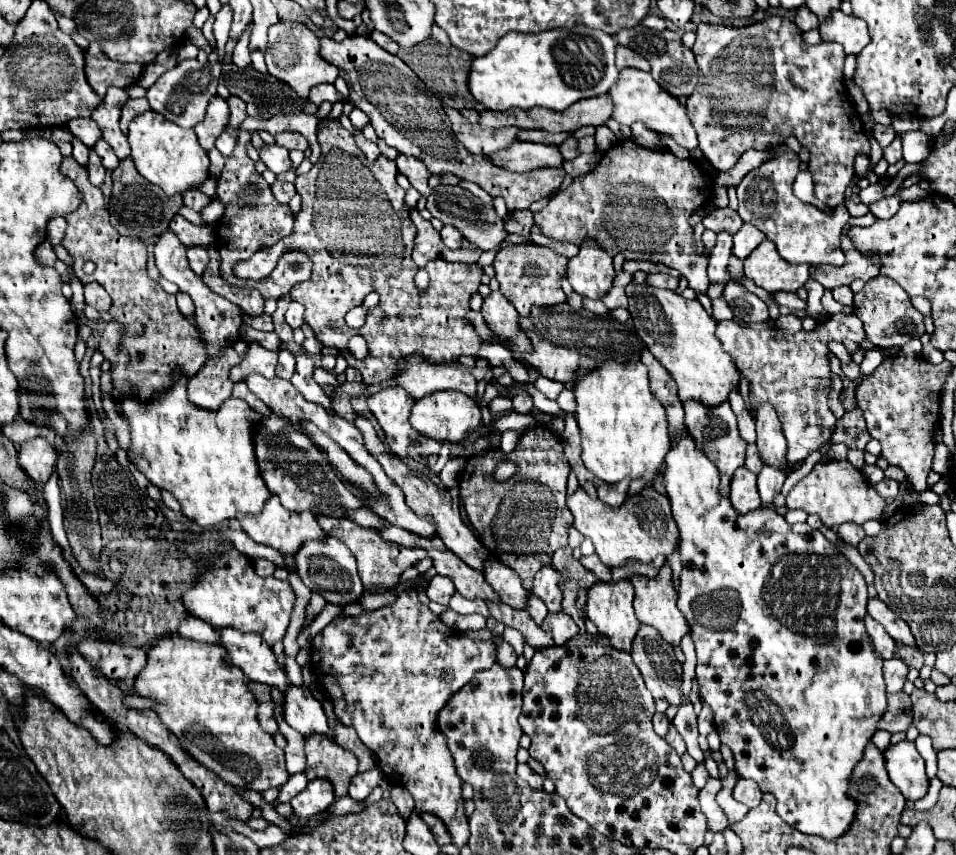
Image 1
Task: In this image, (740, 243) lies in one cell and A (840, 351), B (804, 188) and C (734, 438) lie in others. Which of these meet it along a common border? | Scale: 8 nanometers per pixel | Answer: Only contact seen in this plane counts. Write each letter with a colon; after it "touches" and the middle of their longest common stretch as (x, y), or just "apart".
A: apart
B: apart
C: apart

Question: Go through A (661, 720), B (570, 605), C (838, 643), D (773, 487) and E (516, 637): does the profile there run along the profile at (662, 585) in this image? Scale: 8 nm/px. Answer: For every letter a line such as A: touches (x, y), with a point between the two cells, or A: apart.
A: apart
B: apart
C: touches (681, 611)
D: apart
E: apart

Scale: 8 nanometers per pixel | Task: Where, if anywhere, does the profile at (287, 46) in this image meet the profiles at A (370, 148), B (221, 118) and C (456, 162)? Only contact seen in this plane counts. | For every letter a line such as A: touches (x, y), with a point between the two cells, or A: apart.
A: apart
B: apart
C: touches (324, 60)

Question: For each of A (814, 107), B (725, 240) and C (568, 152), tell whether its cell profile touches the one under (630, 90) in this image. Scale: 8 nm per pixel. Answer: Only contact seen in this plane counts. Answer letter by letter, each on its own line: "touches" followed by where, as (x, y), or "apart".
A: touches (691, 125)
B: apart
C: apart

